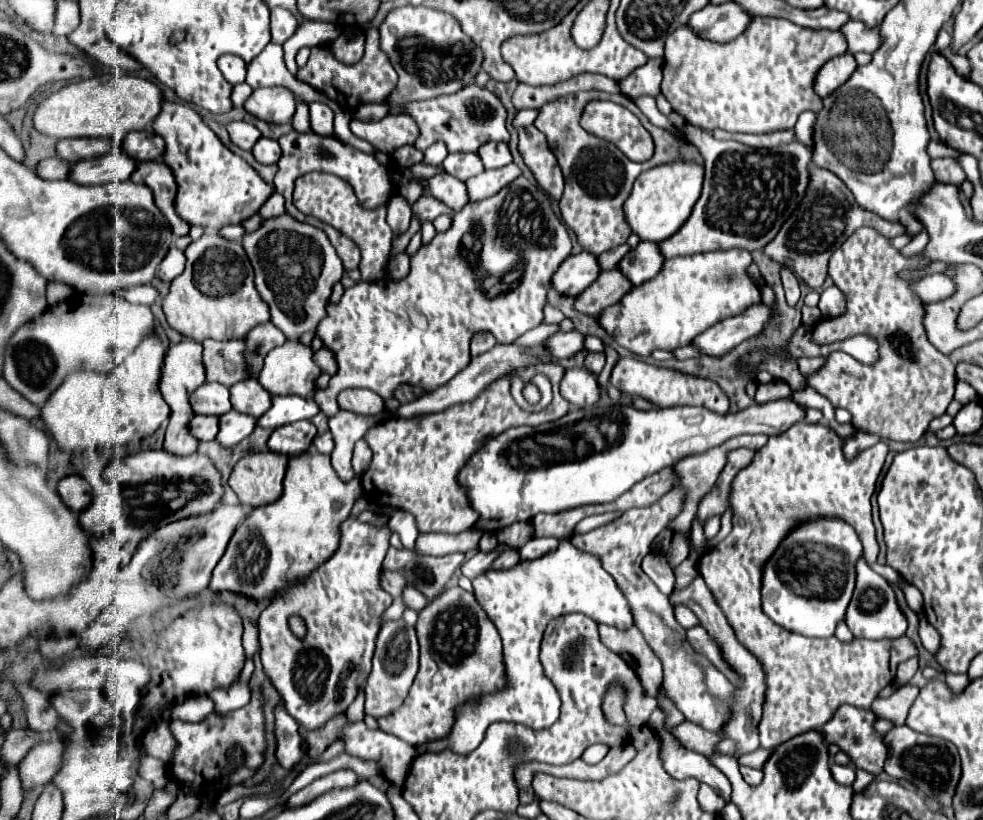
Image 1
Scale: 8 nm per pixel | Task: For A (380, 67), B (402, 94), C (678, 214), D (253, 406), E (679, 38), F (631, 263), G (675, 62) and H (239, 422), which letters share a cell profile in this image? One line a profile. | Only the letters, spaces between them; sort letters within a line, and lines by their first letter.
A
B
C
D
E G
F
H

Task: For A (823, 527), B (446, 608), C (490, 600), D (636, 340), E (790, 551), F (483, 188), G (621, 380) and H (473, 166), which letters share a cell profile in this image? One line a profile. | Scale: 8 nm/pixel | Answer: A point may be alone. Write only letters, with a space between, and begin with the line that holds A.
A E
B
C
D
F
G
H

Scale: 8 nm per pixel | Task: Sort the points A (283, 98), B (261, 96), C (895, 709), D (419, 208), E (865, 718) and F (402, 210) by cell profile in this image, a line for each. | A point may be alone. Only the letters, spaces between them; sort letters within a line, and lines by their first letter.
A B
C
D
E
F

